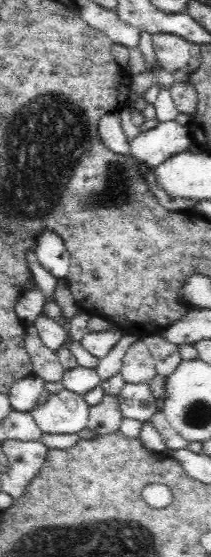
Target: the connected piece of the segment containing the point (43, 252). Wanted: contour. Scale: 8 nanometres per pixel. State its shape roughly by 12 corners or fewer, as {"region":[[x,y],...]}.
{"region":[[50,229],[37,233],[41,265],[67,279],[71,254],[61,236]]}

